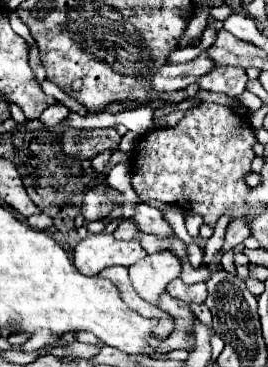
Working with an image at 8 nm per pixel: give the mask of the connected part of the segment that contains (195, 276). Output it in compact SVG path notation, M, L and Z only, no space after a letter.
M181 259L181 265L183 265L183 275L181 279L185 283L205 283L207 277L211 277L211 271L205 267L205 265L199 265L199 267L191 267L191 263L187 259Z

